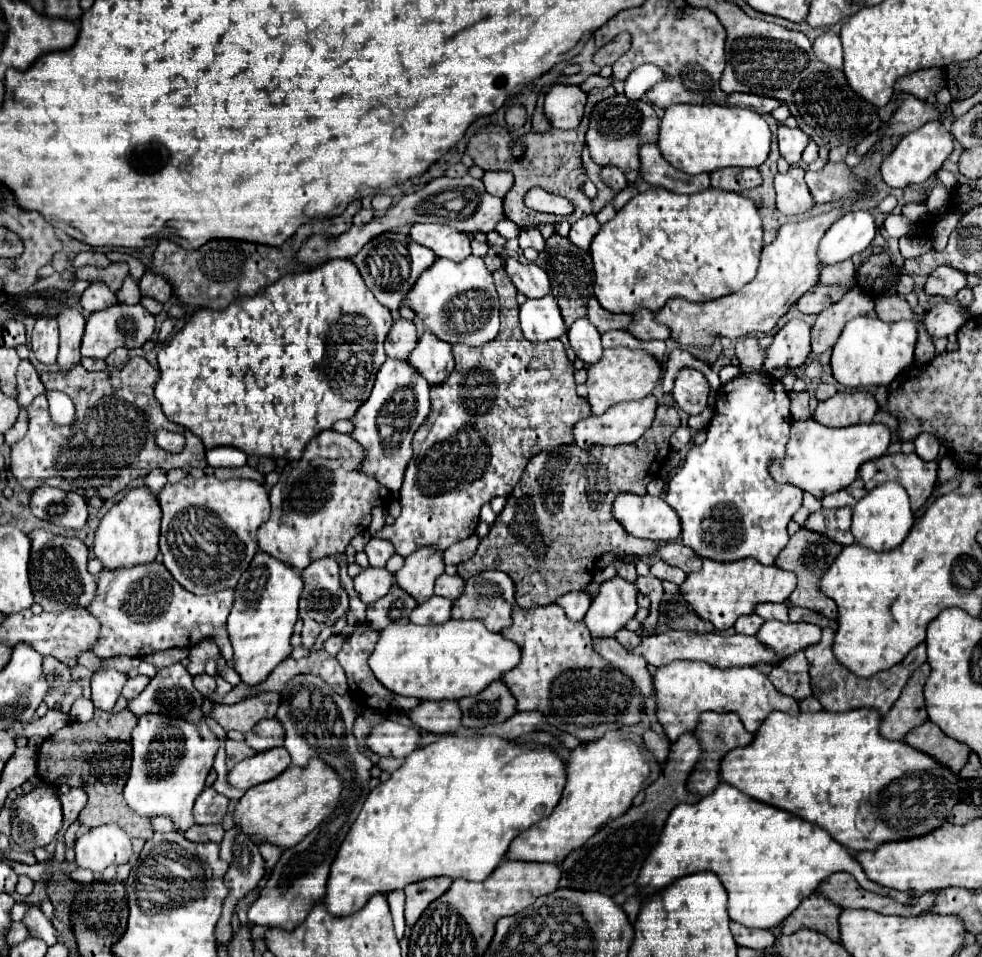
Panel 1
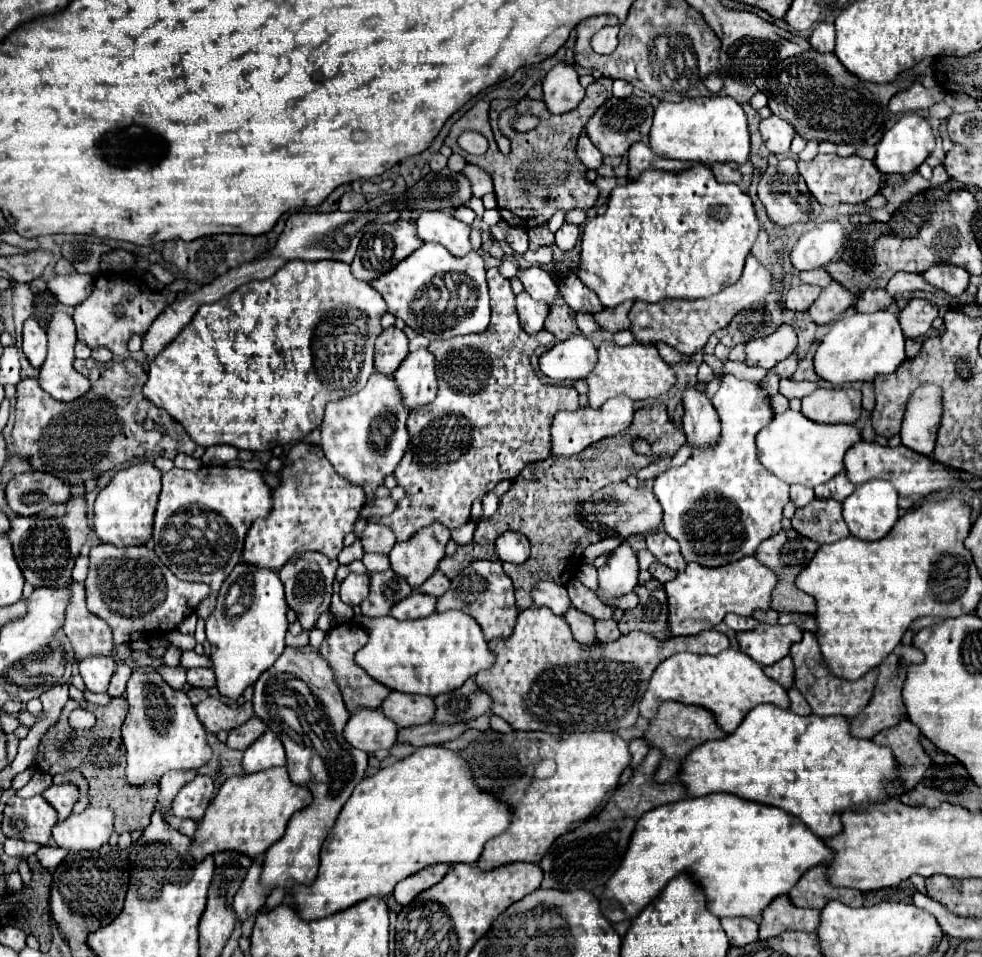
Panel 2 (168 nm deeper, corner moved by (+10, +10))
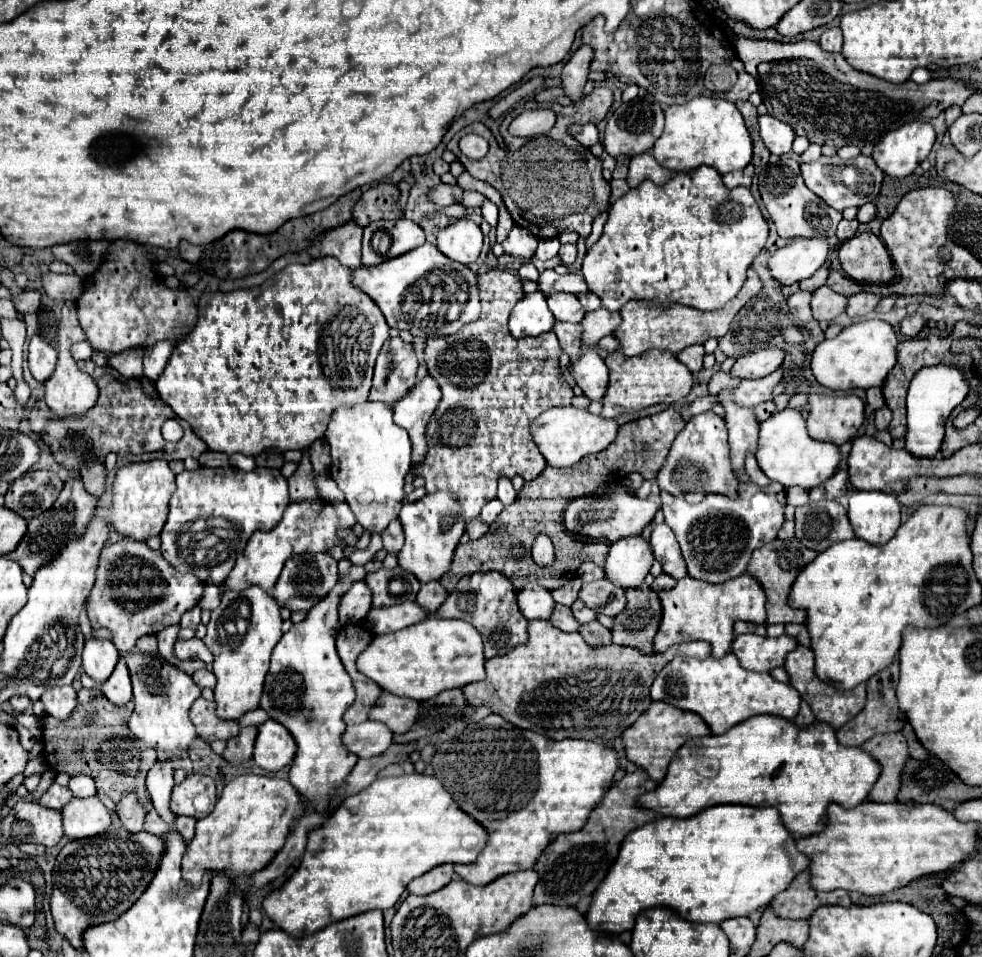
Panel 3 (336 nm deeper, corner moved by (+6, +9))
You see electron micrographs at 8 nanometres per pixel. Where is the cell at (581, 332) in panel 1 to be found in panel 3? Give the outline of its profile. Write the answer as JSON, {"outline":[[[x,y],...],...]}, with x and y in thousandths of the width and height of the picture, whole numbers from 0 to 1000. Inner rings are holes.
{"outline":[[[604,363],[598,365],[592,371],[592,375],[581,383],[581,392],[594,406],[596,415],[600,415],[602,419],[612,419],[616,415],[616,406],[620,402],[620,390],[616,377]]]}

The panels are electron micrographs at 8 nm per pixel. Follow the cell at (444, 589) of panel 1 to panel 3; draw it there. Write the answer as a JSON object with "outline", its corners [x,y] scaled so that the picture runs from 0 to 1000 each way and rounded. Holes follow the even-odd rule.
{"outline":[[[439,607],[439,609],[433,609],[429,611],[429,618],[425,620],[425,630],[437,641],[445,641],[447,632],[455,626],[455,618],[449,613],[447,607]]]}

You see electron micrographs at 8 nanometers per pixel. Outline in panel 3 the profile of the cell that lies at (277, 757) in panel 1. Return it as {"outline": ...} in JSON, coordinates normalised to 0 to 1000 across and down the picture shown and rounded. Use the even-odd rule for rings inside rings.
{"outline":[[[272,751],[262,760],[258,793],[266,804],[276,808],[286,806],[298,795],[300,785],[302,785],[302,776],[286,755]]]}

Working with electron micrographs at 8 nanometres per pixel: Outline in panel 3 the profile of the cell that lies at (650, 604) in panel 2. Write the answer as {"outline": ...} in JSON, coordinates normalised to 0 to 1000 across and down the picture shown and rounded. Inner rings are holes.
{"outline":[[[636,615],[638,634],[624,647],[624,672],[665,682],[665,666],[671,657],[675,636],[665,615]]]}

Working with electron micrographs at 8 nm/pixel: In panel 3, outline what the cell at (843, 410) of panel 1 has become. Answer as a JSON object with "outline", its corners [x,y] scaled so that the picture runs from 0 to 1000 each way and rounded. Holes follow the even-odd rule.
{"outline":[[[824,413],[824,425],[824,455],[854,467],[873,455],[881,438],[881,421],[871,413]]]}

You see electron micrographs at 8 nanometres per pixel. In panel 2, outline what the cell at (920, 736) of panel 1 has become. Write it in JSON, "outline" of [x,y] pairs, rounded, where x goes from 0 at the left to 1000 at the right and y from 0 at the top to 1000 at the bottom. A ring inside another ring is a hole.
{"outline":[[[920,752],[911,761],[903,761],[889,771],[889,775],[893,777],[907,780],[915,796],[915,813],[920,817],[918,823],[922,823],[922,828],[936,819],[942,807],[950,800],[950,794],[946,794],[946,788],[940,784],[936,771],[938,763],[930,759],[928,752]]]}

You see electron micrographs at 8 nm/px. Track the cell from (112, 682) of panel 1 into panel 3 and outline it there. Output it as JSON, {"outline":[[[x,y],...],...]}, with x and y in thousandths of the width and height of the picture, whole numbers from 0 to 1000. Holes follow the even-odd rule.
{"outline":[[[93,664],[87,668],[85,699],[101,716],[111,707],[111,703],[115,703],[119,689],[121,689],[121,680],[117,678],[117,674],[113,670],[97,668]]]}

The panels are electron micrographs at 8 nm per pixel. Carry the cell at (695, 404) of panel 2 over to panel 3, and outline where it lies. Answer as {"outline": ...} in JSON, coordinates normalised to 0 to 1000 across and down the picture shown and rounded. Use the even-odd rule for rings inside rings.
{"outline":[[[724,429],[708,434],[704,440],[700,440],[698,448],[687,457],[685,469],[681,471],[681,478],[673,494],[669,494],[667,503],[673,513],[679,513],[687,519],[698,515],[732,515],[740,519],[751,519],[753,503],[746,494],[742,480],[738,440],[732,434],[726,434]]]}

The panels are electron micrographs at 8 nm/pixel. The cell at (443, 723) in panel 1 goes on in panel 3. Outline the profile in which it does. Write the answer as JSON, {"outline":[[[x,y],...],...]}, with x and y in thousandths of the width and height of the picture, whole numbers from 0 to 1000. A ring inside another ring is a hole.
{"outline":[[[394,722],[388,724],[384,737],[376,743],[376,751],[392,755],[400,766],[412,766],[425,751],[427,735],[419,730],[410,730],[398,726]]]}

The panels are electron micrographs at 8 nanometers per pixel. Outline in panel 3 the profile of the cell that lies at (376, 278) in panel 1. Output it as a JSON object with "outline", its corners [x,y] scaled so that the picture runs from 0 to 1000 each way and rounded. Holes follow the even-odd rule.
{"outline":[[[382,231],[372,237],[370,277],[386,277],[433,254],[431,239],[416,231]]]}

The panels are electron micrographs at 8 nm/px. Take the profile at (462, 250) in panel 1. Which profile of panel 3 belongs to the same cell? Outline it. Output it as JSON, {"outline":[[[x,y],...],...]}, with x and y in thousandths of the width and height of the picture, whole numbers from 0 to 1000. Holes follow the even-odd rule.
{"outline":[[[467,229],[461,235],[455,235],[445,246],[445,260],[457,271],[478,277],[486,273],[492,256],[492,243],[488,235],[480,229]]]}

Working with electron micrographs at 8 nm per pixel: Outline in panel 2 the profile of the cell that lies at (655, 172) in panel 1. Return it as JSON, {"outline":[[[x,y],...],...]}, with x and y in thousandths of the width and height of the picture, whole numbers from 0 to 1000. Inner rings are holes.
{"outline":[[[649,148],[641,155],[641,186],[647,188],[653,184],[657,178],[679,178],[679,180],[696,180],[704,176],[704,169],[693,169],[693,167],[681,167],[665,161],[661,150]]]}

